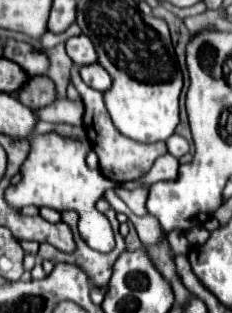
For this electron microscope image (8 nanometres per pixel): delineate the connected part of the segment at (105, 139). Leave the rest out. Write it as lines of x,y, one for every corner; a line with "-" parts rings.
72,65
70,78
78,93
80,93
80,97
82,97
84,107
86,107
84,131
88,135
88,141
92,143
92,149
96,151
96,155
100,159
100,171
116,183
126,183
126,181
134,181
134,179
144,177
150,171
150,167
154,165
154,161
168,153
166,143
160,141
160,143
154,143
154,145
138,145
136,141
130,141
128,137
122,137
122,133
118,133
118,129
114,129
114,123
110,121
110,115
108,115
108,109
106,109
106,103
104,103
104,95
96,89
88,87
82,81
79,69
79,66

